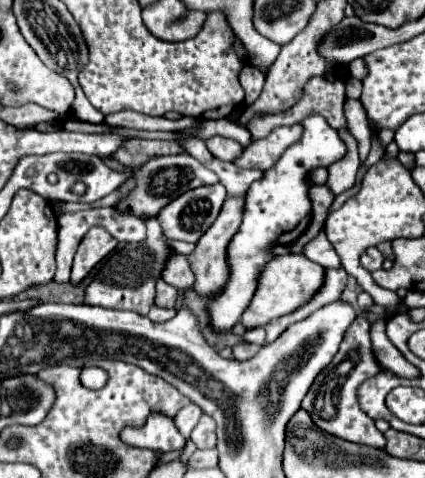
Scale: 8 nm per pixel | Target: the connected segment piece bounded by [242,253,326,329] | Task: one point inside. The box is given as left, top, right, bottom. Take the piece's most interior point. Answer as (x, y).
(290, 281)

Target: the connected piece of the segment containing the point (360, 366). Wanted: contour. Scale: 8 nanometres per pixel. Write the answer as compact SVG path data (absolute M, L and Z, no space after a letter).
M358 317L350 325L350 331L346 331L346 339L340 343L338 353L334 355L330 365L320 371L320 375L314 379L312 387L308 389L308 393L302 401L302 409L308 411L312 421L330 435L336 435L336 437L352 441L352 443L364 443L364 445L384 449L384 445L386 445L384 435L376 429L374 421L364 411L360 411L360 407L356 403L358 385L384 371L384 367L376 361L376 355L372 351L370 327L372 327L372 323L366 317Z

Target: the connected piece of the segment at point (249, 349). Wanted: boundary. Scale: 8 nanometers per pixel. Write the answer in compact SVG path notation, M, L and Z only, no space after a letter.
M244 343L244 345L236 345L232 351L234 351L234 359L238 361L246 361L246 359L252 359L262 347L258 345L252 345L252 343Z

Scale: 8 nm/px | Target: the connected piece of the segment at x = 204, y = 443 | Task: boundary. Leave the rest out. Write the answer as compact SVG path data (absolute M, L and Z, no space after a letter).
M202 415L198 425L194 427L190 439L196 443L198 449L208 449L216 447L216 423L208 415Z

